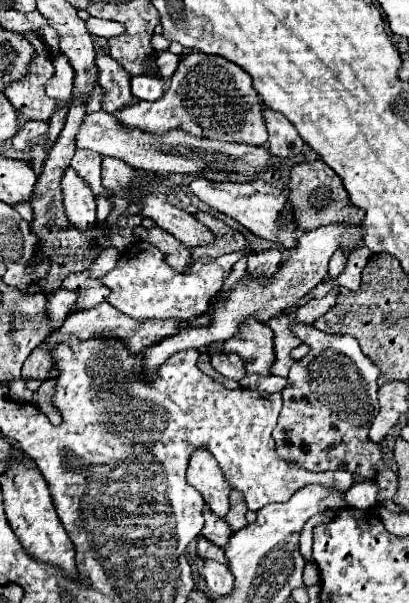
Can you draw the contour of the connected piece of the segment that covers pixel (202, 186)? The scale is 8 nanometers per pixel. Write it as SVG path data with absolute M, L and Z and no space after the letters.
M196 178L192 184L190 184L192 192L204 202L208 204L210 208L226 214L226 216L232 216L236 222L240 222L244 228L248 228L252 234L264 238L264 240L270 240L270 242L278 242L282 244L284 248L294 248L296 246L296 240L292 236L294 232L294 224L286 226L286 228L280 228L276 226L276 216L278 212L284 208L286 204L286 196L284 192L280 192L278 188L274 188L272 184L264 182L264 180L256 180L256 182L242 182L242 184L230 184L230 182L210 182L210 180L204 180L204 178Z

